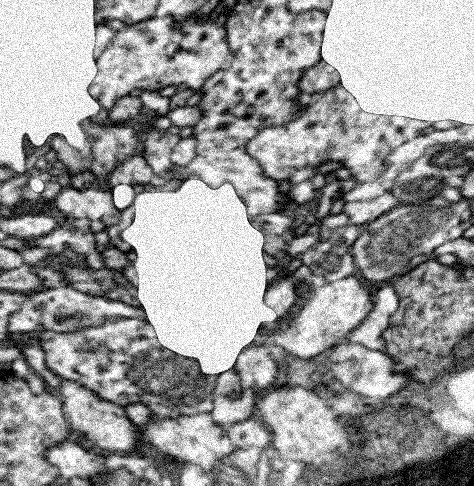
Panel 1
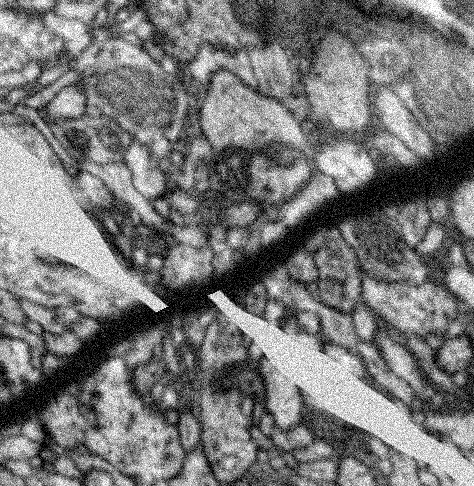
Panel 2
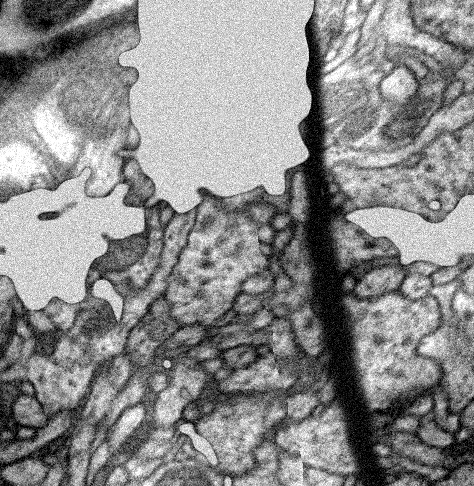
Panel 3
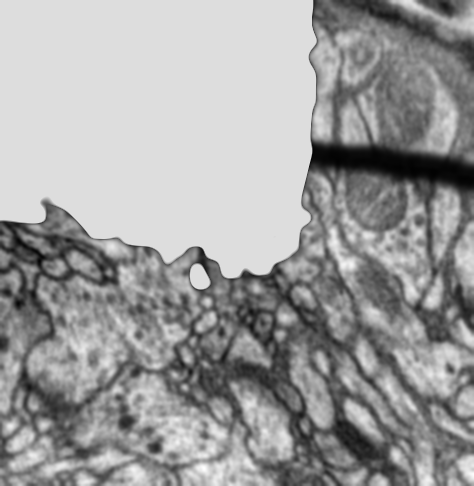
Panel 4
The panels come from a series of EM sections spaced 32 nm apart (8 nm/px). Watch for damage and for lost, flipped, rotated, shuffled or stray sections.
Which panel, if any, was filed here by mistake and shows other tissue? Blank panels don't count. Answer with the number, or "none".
none

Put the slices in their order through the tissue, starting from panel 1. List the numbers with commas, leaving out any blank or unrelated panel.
1, 3, 4, 2

